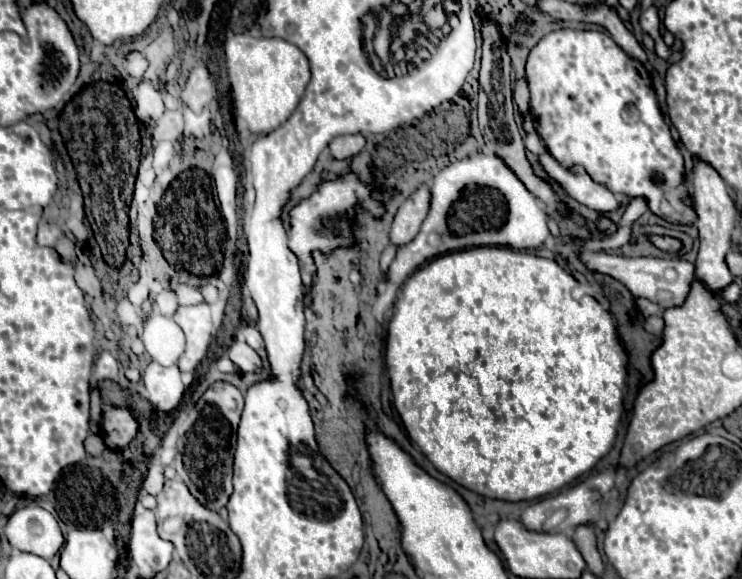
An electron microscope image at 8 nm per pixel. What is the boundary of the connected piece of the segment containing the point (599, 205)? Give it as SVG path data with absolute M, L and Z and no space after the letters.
M540 153L538 161L546 171L548 179L556 181L578 203L596 209L600 213L614 211L620 205L618 197L612 191L608 191L604 185L594 183L580 165L562 167L550 153Z

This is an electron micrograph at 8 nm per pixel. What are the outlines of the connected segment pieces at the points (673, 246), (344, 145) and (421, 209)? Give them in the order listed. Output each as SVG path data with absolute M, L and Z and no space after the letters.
M648 235L648 241L662 249L664 253L670 253L670 255L678 255L682 251L682 241L674 239L674 237L666 237L666 235Z
M360 133L358 135L340 135L330 143L330 151L332 151L332 157L346 159L346 157L356 155L364 145L366 145L366 139Z
M422 185L398 209L390 229L390 243L394 245L410 243L418 235L420 225L428 215L428 207L430 207L430 191L426 185Z

